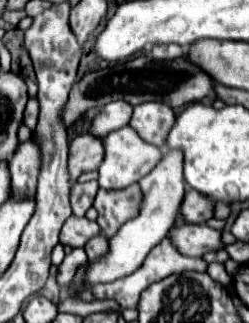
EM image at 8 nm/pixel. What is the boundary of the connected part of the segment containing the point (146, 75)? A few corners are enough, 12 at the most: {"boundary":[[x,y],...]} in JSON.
{"boundary":[[186,57],[88,71],[70,89],[64,127],[114,99],[200,101],[214,81]]}

